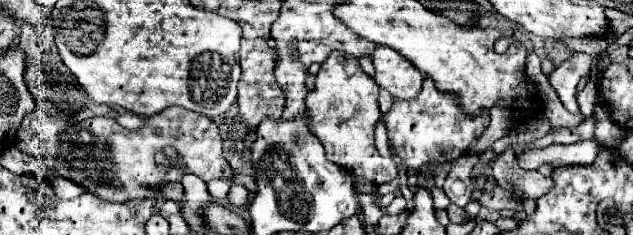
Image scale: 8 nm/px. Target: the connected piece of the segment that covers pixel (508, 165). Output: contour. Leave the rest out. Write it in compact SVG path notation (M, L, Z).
M507 147L507 151L493 161L493 175L499 187L505 187L521 199L539 199L541 195L545 195L545 191L553 187L551 177L543 177L537 171L521 169L511 147Z

